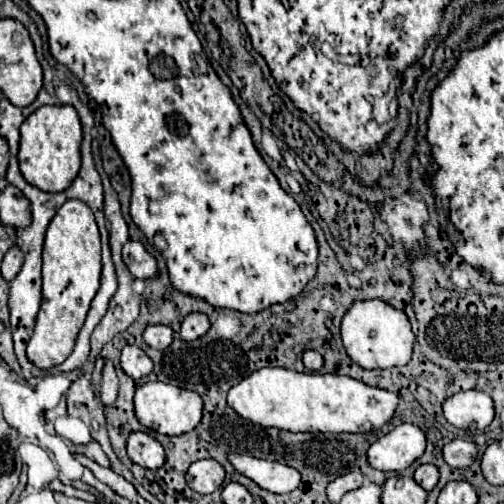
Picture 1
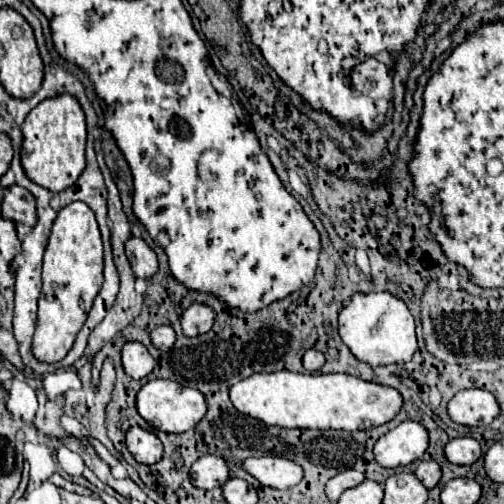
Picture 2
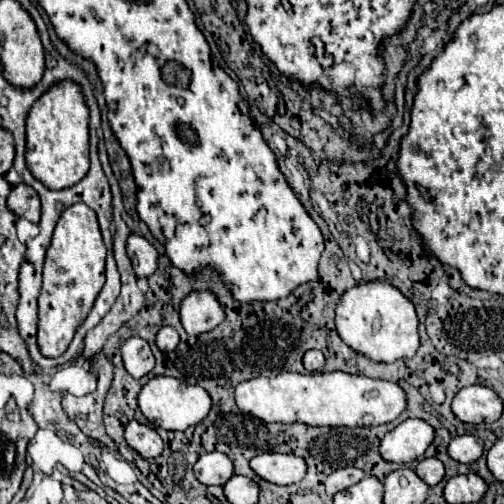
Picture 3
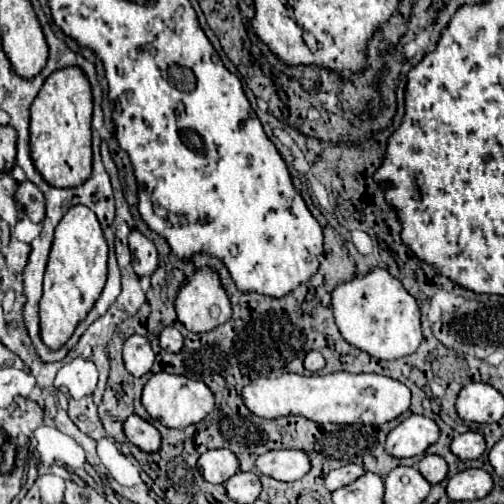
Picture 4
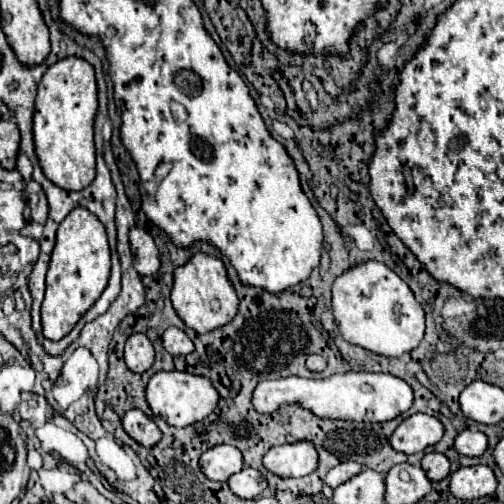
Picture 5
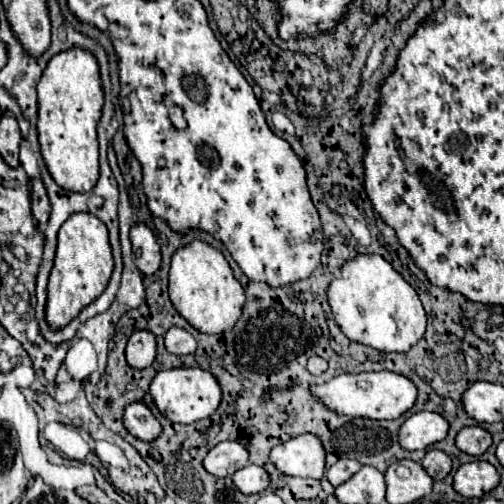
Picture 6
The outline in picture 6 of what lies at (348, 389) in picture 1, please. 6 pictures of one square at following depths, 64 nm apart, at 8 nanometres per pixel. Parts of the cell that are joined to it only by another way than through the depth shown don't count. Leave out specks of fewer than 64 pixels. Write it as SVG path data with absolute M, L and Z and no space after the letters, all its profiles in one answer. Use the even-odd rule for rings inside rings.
M380 370L380 372L362 372L362 374L342 374L332 378L326 384L312 386L310 388L322 404L326 404L330 410L344 414L344 416L364 416L364 418L374 418L374 420L394 420L408 412L418 396L416 384L396 372L390 370Z

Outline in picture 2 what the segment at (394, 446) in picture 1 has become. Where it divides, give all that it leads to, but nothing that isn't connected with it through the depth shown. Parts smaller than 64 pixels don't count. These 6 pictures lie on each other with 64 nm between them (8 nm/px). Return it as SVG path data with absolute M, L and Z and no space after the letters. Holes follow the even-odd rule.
M404 420L376 442L374 456L386 468L406 466L424 456L428 442L428 430L420 422Z

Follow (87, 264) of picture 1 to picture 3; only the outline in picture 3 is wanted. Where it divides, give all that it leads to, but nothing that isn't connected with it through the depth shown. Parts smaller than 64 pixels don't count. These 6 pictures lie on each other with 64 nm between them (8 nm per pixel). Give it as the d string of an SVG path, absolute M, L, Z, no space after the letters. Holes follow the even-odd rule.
M82 202L66 208L54 228L52 244L46 252L44 282L38 298L38 346L44 356L60 356L72 342L76 328L88 316L104 286L104 264L106 246L102 242L96 212Z

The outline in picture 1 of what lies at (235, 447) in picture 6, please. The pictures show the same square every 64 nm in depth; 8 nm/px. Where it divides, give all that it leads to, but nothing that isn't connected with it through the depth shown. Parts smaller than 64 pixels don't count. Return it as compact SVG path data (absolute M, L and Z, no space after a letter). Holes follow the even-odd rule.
M212 458L194 462L186 472L188 486L200 494L212 494L222 486L224 478L226 478L224 466Z

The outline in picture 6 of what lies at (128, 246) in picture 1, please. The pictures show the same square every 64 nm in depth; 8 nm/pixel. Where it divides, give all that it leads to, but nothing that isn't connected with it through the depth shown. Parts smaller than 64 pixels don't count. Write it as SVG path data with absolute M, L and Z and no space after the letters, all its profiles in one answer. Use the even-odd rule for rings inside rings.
M136 224L130 230L132 240L132 252L134 252L134 264L140 268L142 274L150 276L158 270L158 264L162 260L160 246L156 242L154 232L146 224Z

